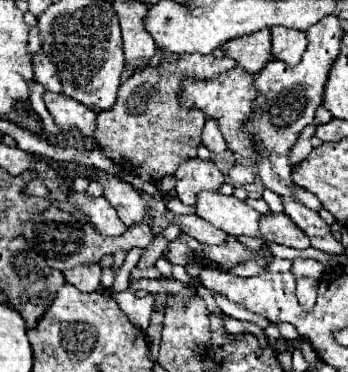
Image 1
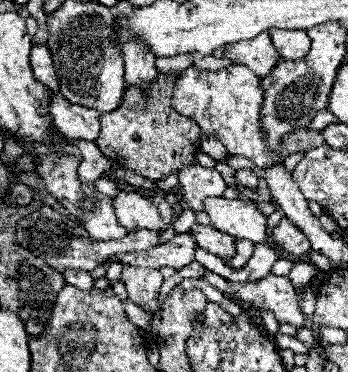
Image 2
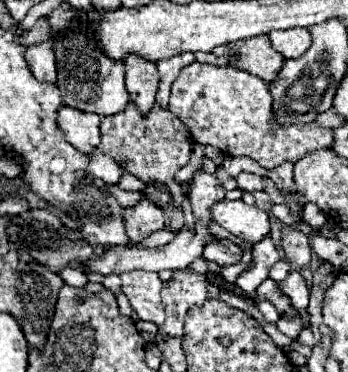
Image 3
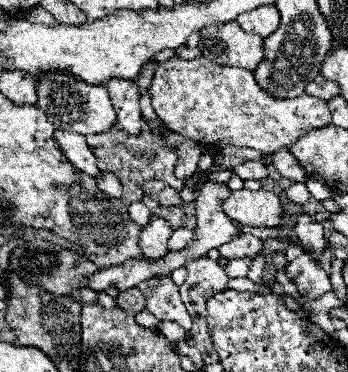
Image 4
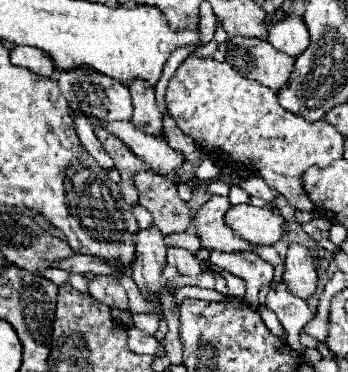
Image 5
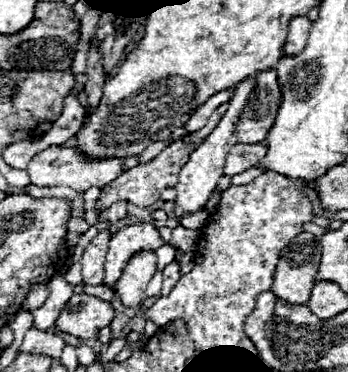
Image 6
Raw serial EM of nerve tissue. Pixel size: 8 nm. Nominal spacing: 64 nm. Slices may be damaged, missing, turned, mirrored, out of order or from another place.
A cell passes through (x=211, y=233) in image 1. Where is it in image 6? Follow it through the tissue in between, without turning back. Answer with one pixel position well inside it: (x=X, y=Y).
(x=94, y=256)

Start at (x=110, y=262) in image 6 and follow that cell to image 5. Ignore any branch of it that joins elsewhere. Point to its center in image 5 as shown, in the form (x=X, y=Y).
(x=211, y=223)

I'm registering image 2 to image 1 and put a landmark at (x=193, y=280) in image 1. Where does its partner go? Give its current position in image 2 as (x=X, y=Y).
(x=193, y=280)

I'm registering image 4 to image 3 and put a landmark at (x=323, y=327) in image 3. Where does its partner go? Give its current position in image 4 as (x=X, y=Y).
(x=347, y=296)

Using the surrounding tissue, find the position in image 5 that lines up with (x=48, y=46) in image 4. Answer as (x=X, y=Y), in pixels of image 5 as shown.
(x=77, y=25)

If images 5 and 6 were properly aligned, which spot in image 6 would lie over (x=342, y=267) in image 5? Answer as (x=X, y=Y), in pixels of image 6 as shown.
(x=98, y=356)

